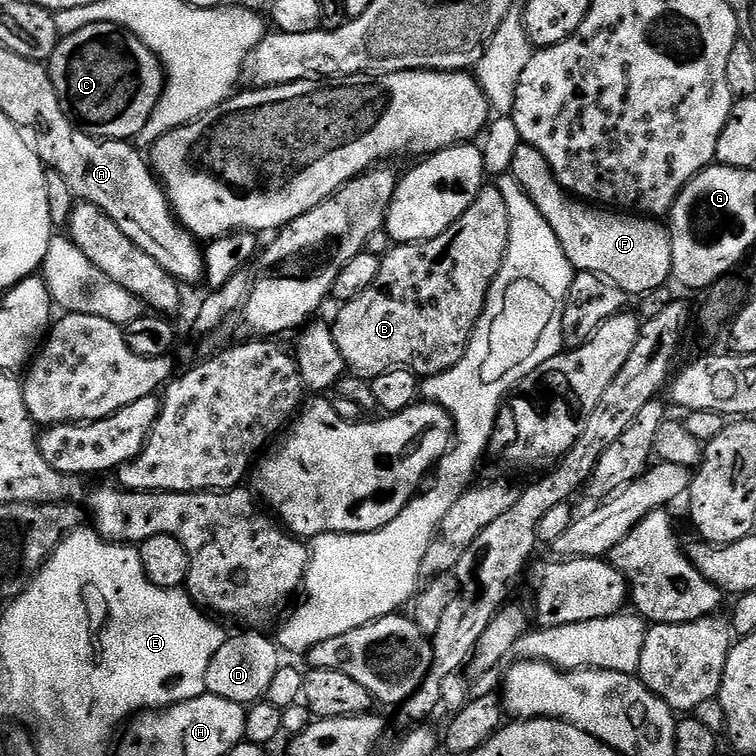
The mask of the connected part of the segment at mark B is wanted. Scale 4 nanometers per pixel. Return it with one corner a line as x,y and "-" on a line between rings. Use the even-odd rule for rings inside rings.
486,186
466,214
438,238
396,244
393,252
380,260
376,281
365,292
351,297
347,301
349,304
337,314
336,324
331,325
345,369
371,382
395,368
408,368
415,376
427,378
458,366
462,354
466,354
476,323
484,313
488,292
504,267
511,221
506,198
502,198
499,187

